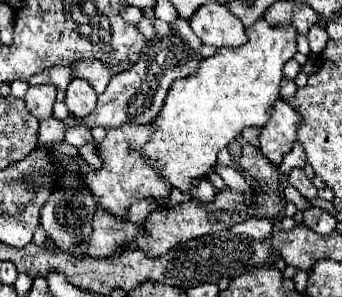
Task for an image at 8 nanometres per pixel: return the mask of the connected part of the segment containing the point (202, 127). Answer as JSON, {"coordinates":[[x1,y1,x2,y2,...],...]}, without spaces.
{"coordinates":[[259,19,253,27,247,27,247,37,249,41,245,45,223,47,213,57,203,59,199,73,195,73,193,77,175,81,173,89,169,89,165,97,159,115,153,119,153,135,141,147,141,155,151,167,159,171,159,175,171,185,171,189,191,193,191,179,205,177,209,171,213,171,217,153,221,149,225,149,245,127,263,127,269,121,273,103,279,99,283,65,297,53,297,31,293,27,271,27,267,21]]}

